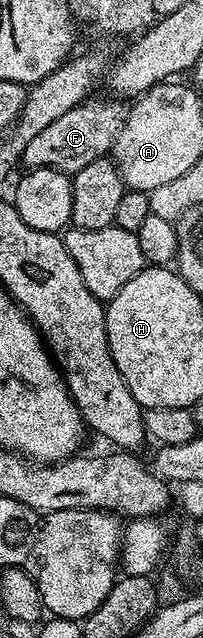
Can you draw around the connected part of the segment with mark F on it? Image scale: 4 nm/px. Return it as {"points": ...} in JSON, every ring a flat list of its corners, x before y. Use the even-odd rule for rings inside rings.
{"points":[[91,99,78,104,68,110,68,114,56,118,56,122,51,122,45,130,40,130,40,134,36,134,36,138,32,138,32,142,24,146,21,167,26,170,51,168,57,172,73,174,88,166,88,162,96,162,96,158,107,155,113,149,120,130,126,125,128,111,127,105,121,99,109,99]]}

